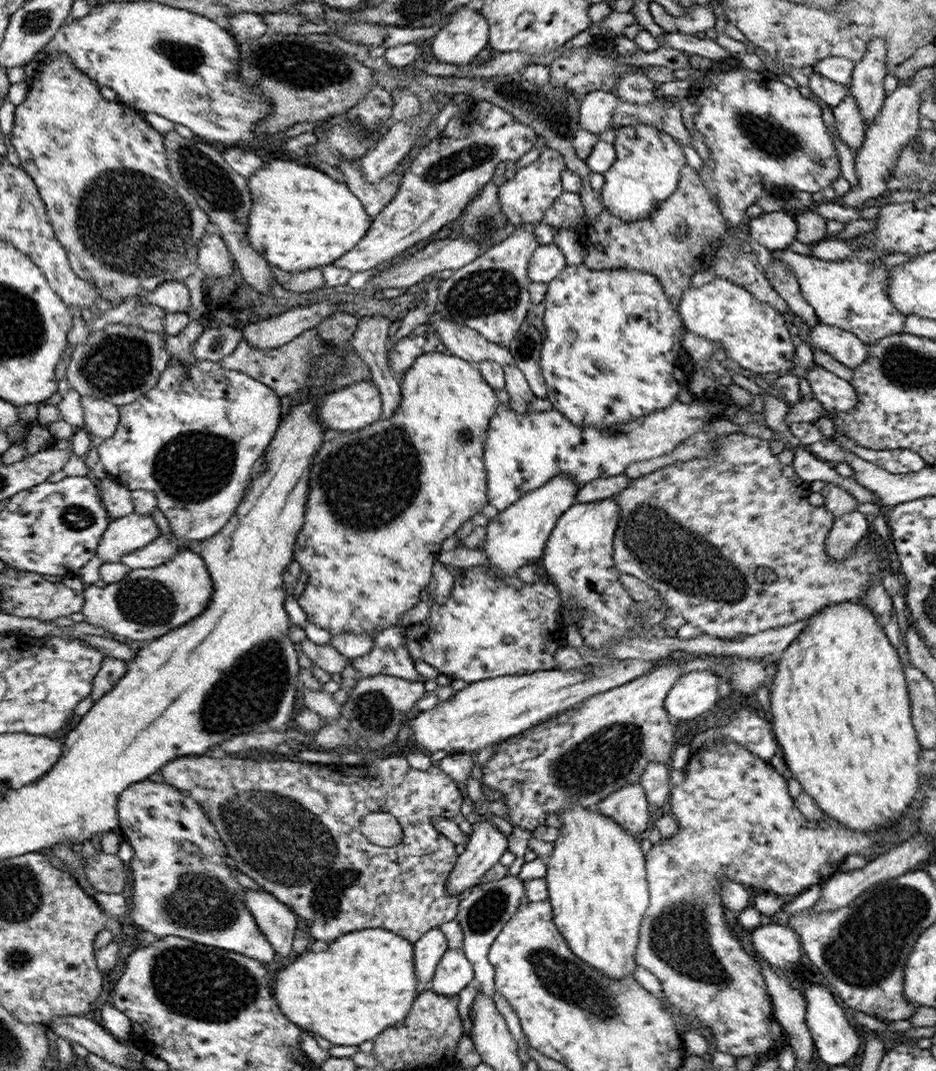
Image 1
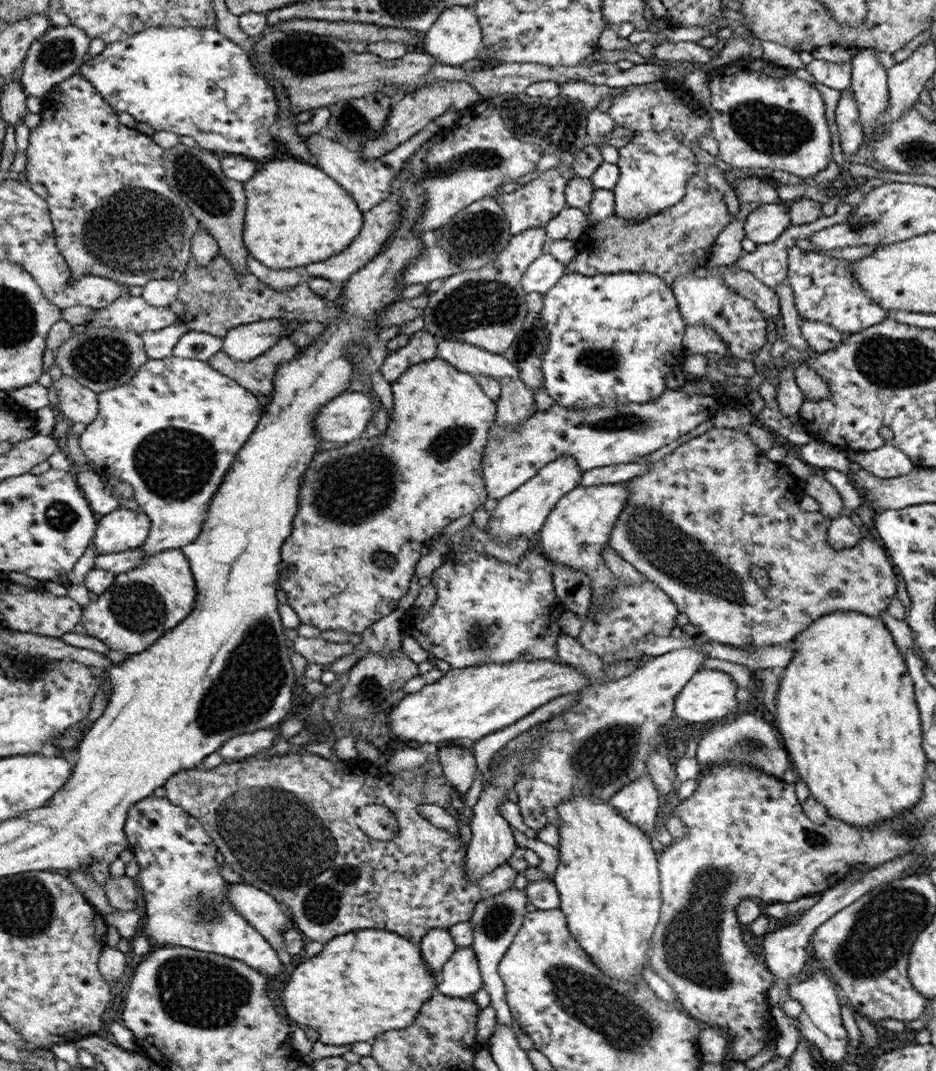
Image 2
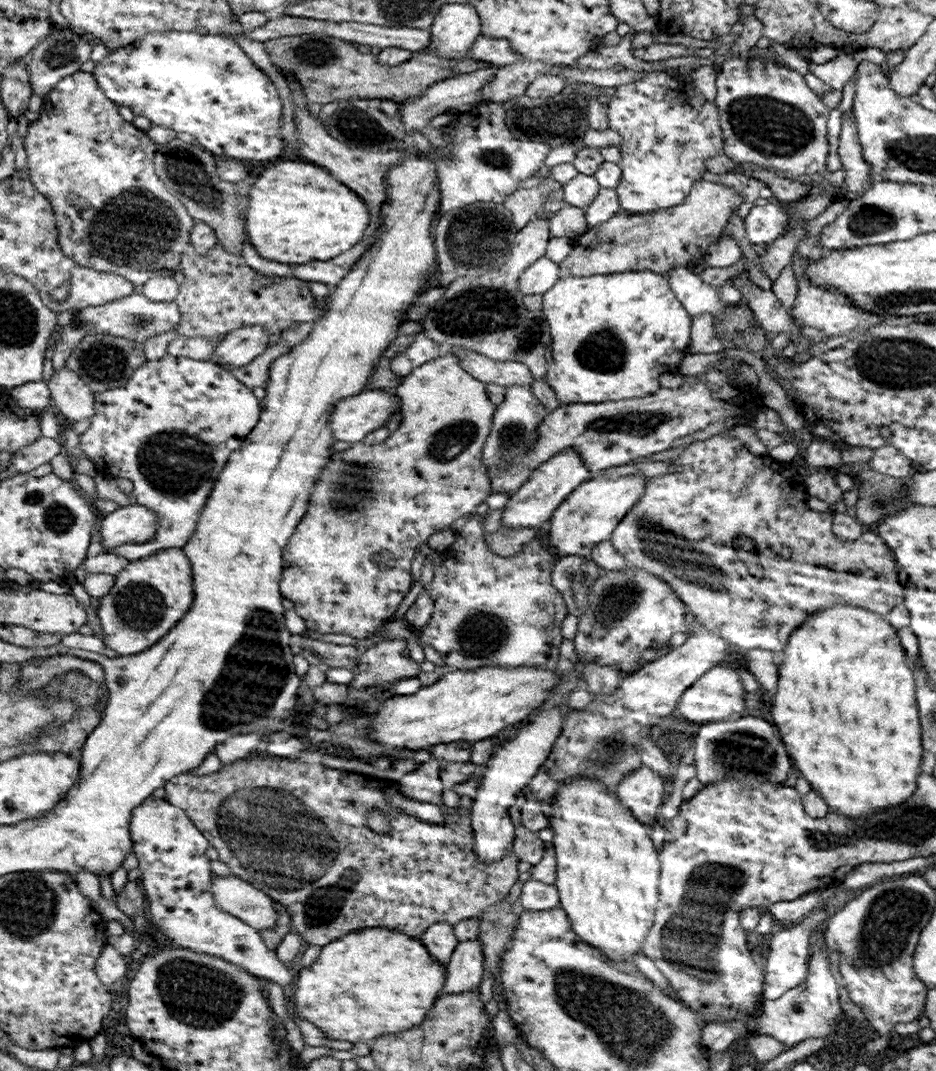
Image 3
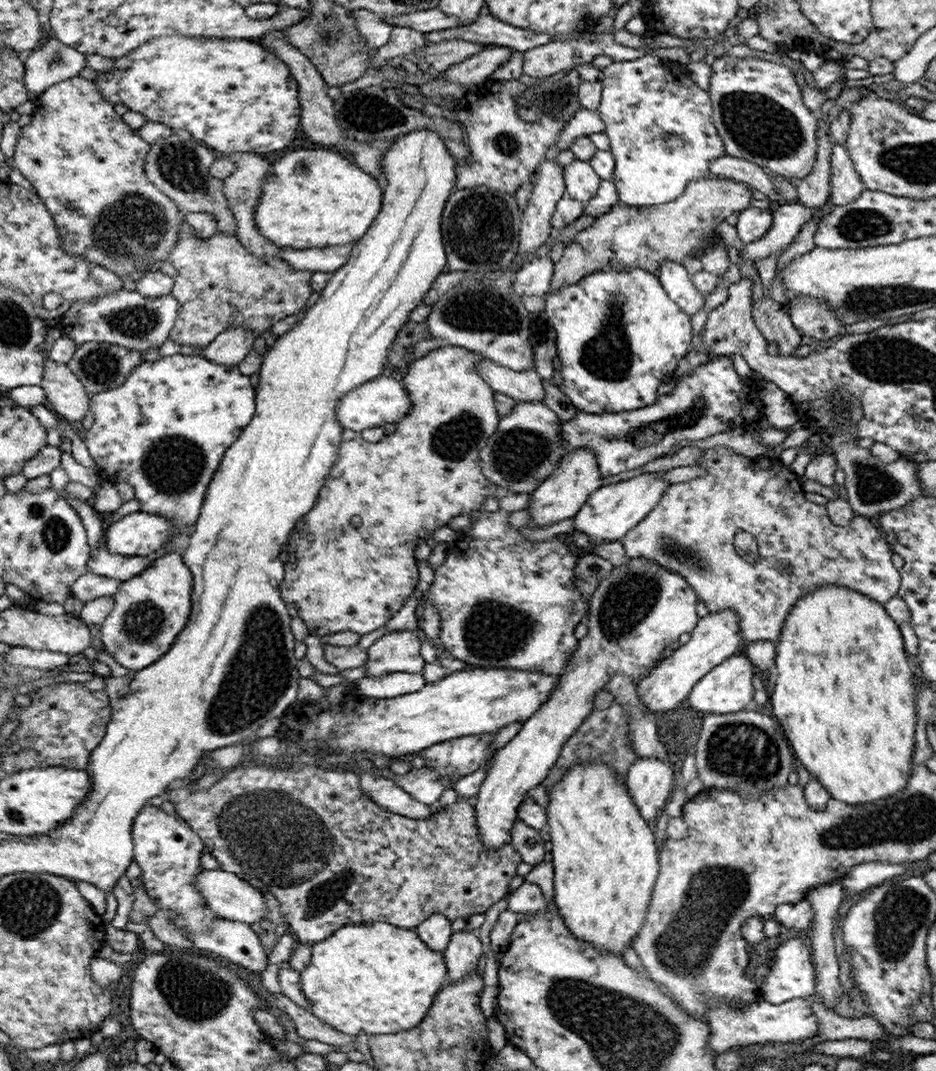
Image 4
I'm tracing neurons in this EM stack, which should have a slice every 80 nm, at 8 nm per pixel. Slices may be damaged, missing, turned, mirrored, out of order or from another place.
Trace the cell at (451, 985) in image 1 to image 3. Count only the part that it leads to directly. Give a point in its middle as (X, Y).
(465, 968)

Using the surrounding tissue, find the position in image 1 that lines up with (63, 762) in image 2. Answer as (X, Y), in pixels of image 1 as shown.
(60, 741)

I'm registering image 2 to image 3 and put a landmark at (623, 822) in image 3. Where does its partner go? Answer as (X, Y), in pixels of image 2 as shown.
(623, 822)

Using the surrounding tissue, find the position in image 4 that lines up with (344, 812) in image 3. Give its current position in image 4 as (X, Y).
(344, 809)

